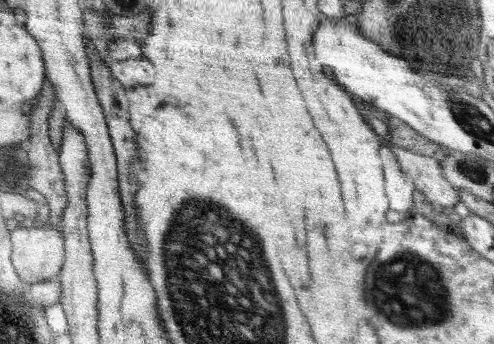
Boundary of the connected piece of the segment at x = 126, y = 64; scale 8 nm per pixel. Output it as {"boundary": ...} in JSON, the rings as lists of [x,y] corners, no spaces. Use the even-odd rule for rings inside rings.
{"boundary":[[[133,58],[123,62],[109,62],[109,70],[115,80],[119,80],[125,89],[138,84],[151,84],[155,78],[153,66],[145,58]]]}

